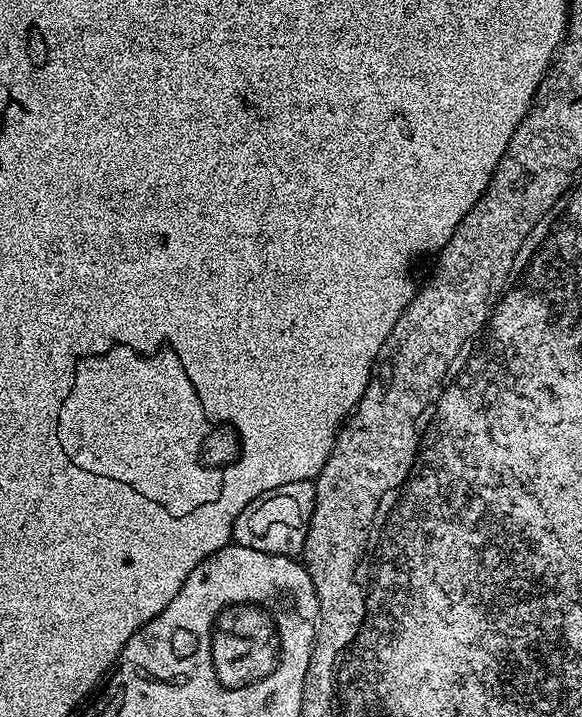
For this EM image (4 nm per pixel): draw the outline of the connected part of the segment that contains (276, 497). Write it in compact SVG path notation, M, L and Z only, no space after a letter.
M303 480L302 482L290 482L286 486L278 486L258 498L254 498L254 502L250 502L246 506L246 510L242 510L242 514L238 514L232 527L232 540L250 550L262 550L266 554L275 556L299 557L304 551L304 543L308 537L308 527L310 518L314 514L315 505L316 486L313 481Z

